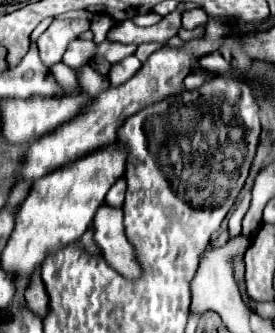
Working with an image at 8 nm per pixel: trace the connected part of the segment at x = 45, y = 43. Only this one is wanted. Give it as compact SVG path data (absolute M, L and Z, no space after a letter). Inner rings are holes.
M54 20L46 28L46 32L40 34L40 38L36 40L40 60L46 66L60 62L68 44L88 28L90 28L90 20Z

